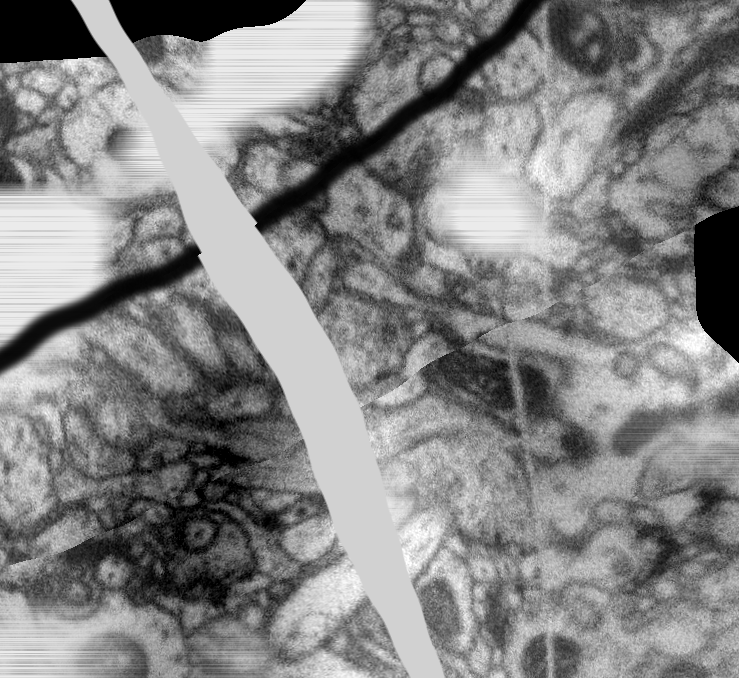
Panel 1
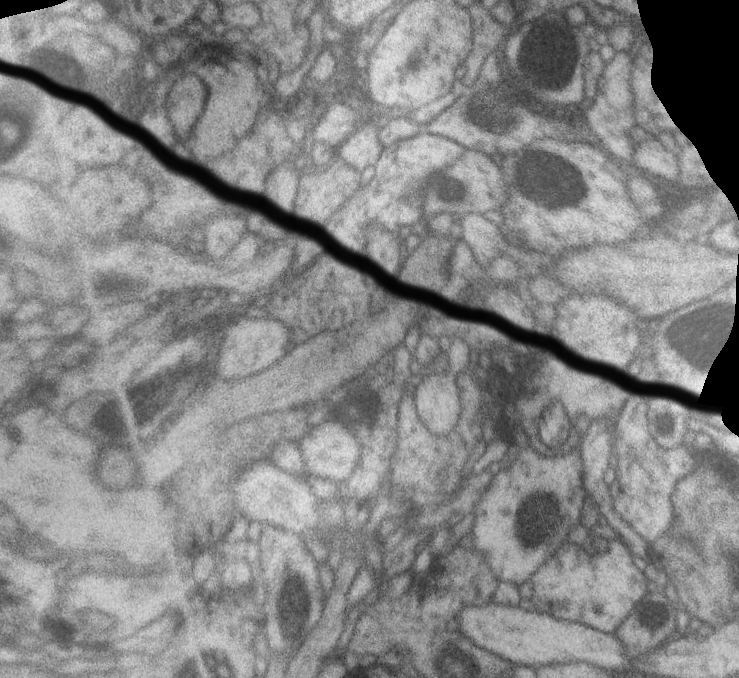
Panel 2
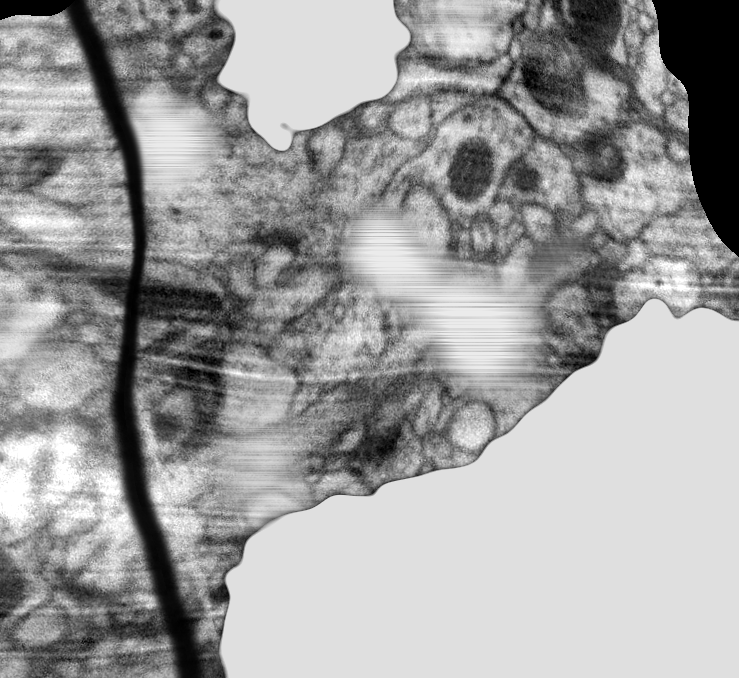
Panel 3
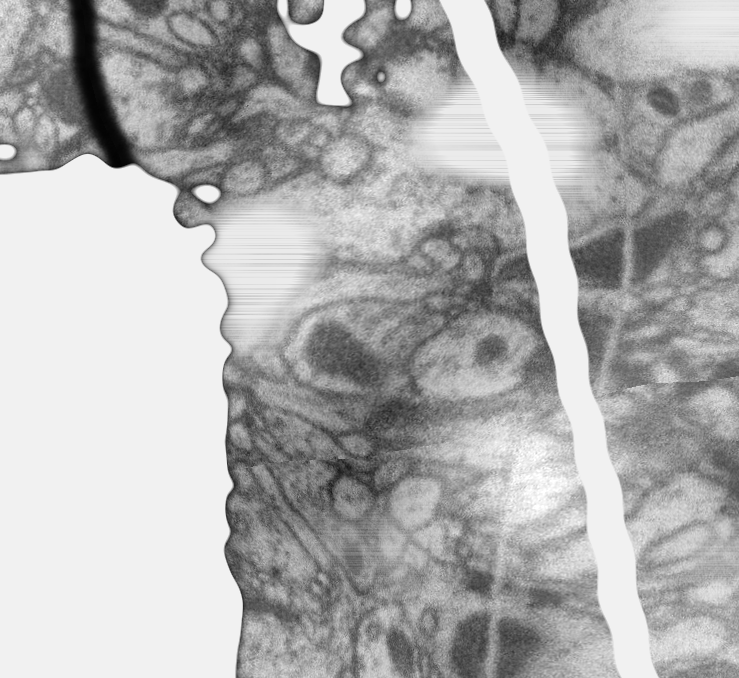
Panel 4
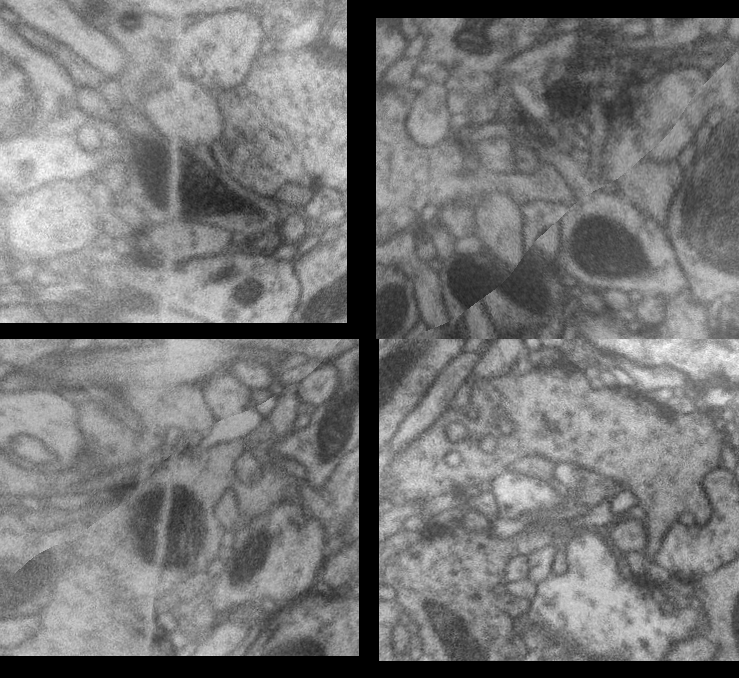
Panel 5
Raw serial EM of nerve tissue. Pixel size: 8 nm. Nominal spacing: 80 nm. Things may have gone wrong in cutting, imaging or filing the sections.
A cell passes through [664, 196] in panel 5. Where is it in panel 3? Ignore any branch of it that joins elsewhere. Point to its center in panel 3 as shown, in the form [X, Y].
[405, 80]

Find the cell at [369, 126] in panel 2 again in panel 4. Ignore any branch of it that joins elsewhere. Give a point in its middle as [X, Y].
[242, 177]

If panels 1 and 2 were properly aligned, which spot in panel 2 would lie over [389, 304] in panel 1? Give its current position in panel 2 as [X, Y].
[292, 281]

